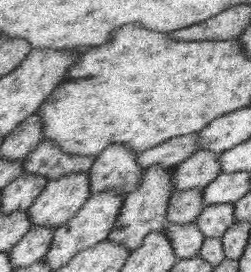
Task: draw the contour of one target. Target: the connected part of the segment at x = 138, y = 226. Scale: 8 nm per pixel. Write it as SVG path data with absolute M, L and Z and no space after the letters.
M152 165L145 169L144 177L140 179L140 187L125 196L124 203L120 207L120 215L118 215L118 219L116 219L106 240L122 244L132 251L139 248L149 233L163 229L170 224L166 219L166 211L170 197L175 190L170 168Z

